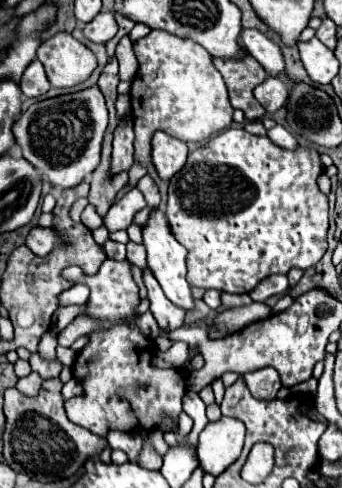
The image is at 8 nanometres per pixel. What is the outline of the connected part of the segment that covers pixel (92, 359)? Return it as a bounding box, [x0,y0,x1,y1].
[62,258,188,438]

